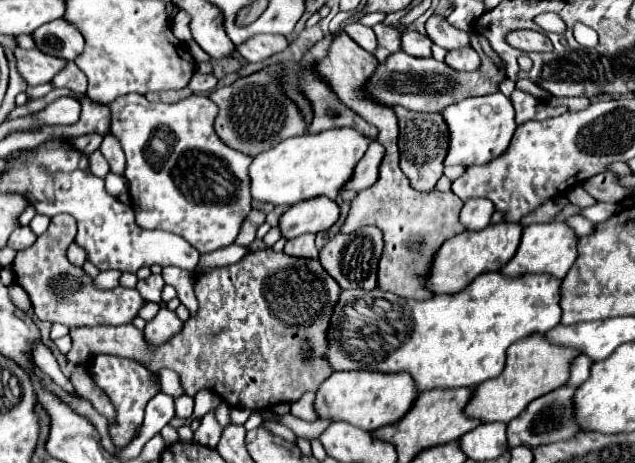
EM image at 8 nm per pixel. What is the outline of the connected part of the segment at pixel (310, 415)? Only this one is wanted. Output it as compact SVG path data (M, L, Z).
M305 393L299 401L295 401L293 405L291 405L291 413L295 415L295 417L299 417L299 419L303 419L305 421L315 421L317 420L317 411L315 411L315 407L313 407L313 401L315 401L315 393Z

